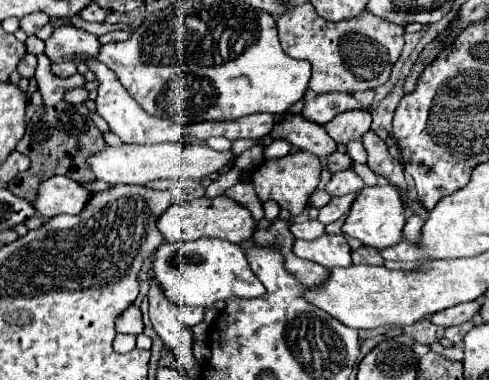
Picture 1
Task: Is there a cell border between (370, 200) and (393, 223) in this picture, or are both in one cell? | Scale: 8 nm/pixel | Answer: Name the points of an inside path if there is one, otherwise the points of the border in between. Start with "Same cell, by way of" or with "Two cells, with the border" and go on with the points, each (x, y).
Same cell, by way of (379, 215)

